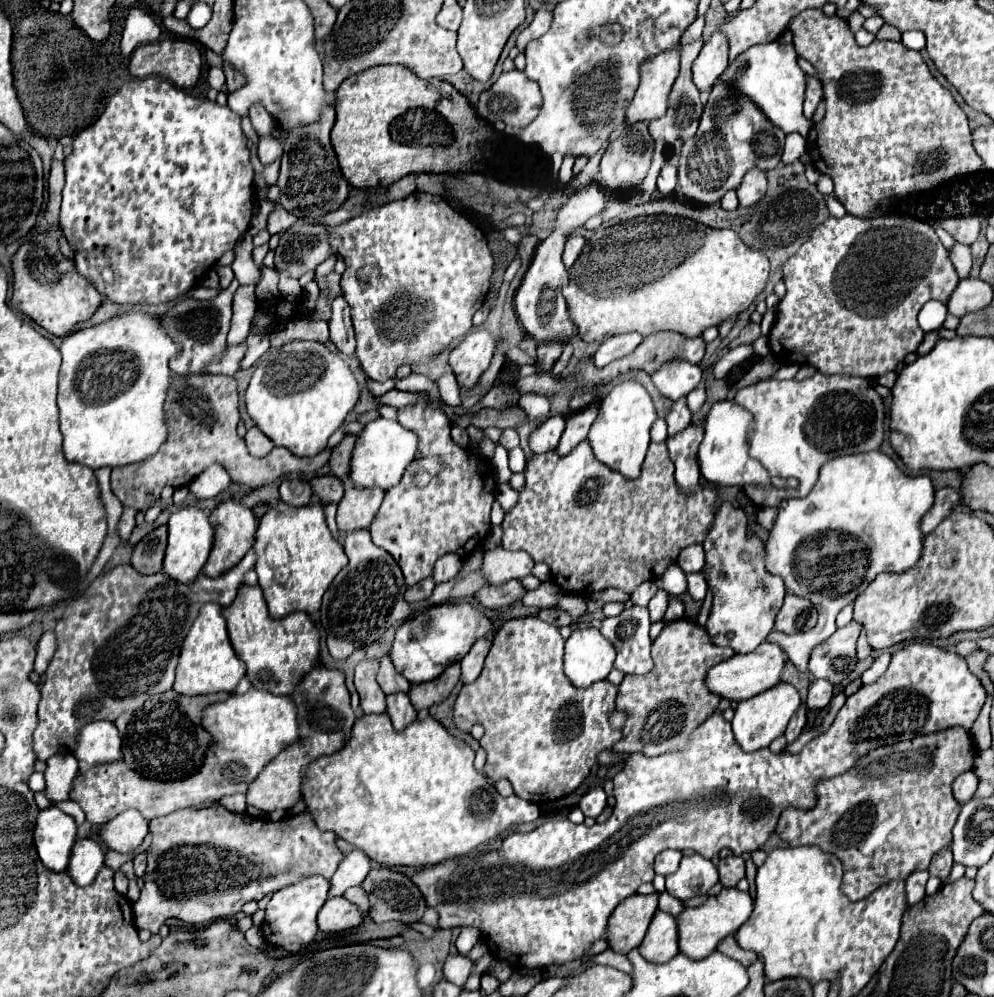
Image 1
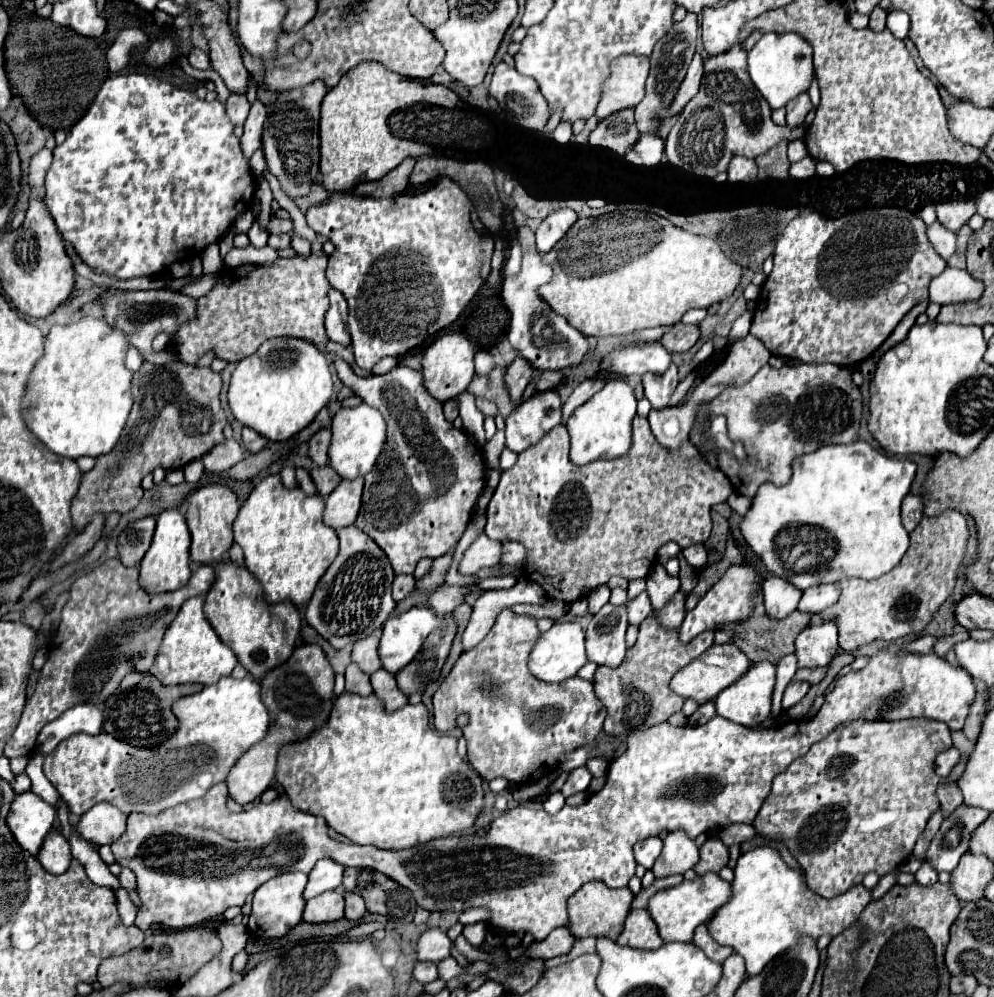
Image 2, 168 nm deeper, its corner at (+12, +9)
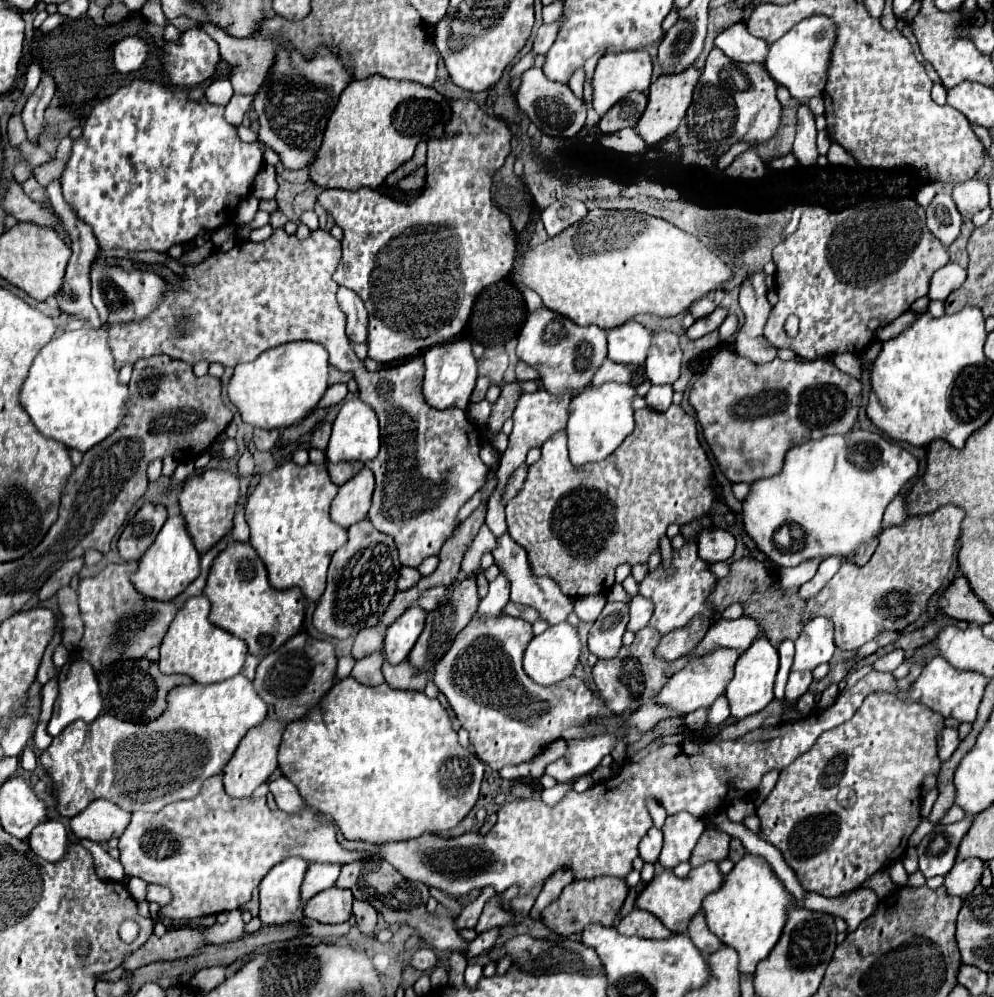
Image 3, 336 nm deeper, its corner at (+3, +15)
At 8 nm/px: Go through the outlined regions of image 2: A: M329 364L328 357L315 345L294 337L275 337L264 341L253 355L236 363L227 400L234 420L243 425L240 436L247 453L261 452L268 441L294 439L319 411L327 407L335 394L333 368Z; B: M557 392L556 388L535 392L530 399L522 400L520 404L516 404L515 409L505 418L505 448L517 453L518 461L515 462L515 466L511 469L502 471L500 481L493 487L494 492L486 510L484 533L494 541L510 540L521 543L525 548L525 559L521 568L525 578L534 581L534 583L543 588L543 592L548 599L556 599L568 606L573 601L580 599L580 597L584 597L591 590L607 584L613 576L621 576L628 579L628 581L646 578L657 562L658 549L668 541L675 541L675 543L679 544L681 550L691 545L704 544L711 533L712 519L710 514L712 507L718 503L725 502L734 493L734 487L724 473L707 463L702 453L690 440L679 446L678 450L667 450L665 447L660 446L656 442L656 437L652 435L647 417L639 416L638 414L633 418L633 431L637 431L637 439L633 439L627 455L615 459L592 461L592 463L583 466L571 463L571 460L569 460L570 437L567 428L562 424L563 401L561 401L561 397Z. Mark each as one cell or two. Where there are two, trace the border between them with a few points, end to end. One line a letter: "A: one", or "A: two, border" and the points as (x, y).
A: two, border (243, 426), (253, 428), (268, 440)
B: two, border (561, 424), (553, 426), (537, 442), (518, 454)

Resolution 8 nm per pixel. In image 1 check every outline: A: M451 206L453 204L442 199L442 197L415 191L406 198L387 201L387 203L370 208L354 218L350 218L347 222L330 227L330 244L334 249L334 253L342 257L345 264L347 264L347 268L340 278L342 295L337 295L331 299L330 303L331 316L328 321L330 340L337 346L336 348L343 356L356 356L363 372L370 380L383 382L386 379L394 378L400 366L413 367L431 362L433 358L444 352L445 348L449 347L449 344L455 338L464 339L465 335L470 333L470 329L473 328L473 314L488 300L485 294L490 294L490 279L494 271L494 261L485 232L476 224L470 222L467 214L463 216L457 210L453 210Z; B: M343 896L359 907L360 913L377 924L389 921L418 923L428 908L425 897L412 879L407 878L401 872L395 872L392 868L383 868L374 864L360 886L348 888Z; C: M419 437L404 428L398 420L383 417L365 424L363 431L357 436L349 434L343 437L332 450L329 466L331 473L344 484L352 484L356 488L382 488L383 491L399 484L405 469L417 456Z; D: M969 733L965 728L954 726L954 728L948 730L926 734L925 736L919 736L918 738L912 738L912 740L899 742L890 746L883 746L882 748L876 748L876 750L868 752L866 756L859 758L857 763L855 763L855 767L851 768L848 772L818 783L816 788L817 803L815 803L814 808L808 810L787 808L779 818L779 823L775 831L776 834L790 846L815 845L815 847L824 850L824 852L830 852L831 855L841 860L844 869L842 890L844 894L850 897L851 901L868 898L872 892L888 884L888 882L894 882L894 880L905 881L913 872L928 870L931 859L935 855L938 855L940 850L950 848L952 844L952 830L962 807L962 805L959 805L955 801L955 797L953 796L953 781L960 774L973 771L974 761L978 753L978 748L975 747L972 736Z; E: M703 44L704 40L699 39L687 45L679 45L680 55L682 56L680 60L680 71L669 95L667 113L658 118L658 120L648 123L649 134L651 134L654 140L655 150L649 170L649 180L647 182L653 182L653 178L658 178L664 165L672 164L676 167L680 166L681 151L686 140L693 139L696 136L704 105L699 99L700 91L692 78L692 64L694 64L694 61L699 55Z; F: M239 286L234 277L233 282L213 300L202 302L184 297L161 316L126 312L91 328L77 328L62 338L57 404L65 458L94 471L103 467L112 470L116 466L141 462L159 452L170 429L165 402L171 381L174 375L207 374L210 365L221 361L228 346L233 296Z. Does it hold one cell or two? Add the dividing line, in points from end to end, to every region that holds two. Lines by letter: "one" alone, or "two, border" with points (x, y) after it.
A: two, border (342, 294), (349, 307), (349, 316), (355, 337), (354, 355)
B: two, border (360, 886), (367, 894), (369, 903), (368, 916)
C: two, border (357, 436), (350, 457), (349, 483)
D: one
E: one
F: two, border (160, 316), (163, 328), (181, 345), (181, 350), (168, 362), (168, 367), (174, 374)

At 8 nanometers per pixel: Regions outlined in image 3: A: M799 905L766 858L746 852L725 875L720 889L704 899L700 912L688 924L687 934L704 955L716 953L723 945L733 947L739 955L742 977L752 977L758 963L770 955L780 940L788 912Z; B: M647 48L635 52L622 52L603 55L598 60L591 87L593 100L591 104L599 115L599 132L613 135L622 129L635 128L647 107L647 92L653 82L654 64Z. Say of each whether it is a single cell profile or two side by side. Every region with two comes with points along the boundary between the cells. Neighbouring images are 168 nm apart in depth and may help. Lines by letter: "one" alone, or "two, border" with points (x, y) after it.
A: two, border (700, 910), (703, 912), (705, 923), (709, 930), (723, 944)
B: two, border (646, 94), (638, 91), (629, 92), (600, 117)

